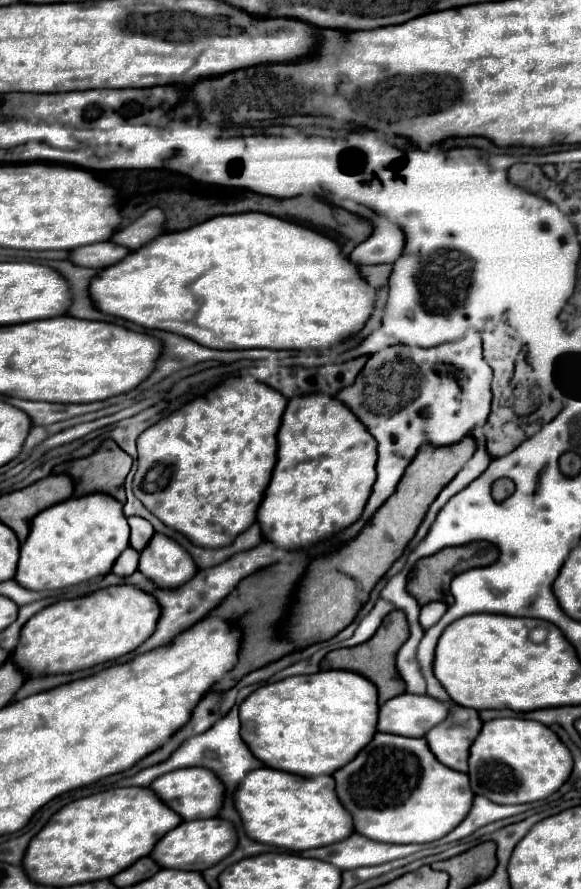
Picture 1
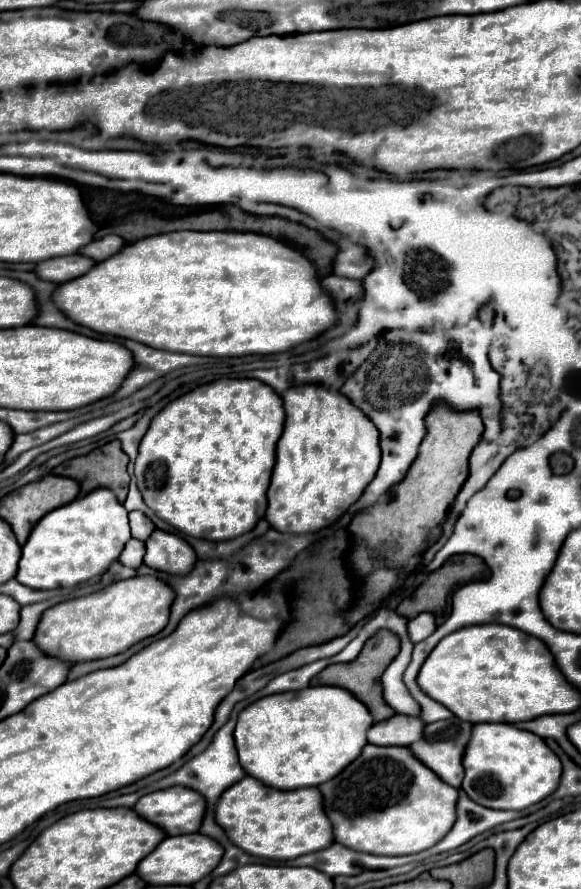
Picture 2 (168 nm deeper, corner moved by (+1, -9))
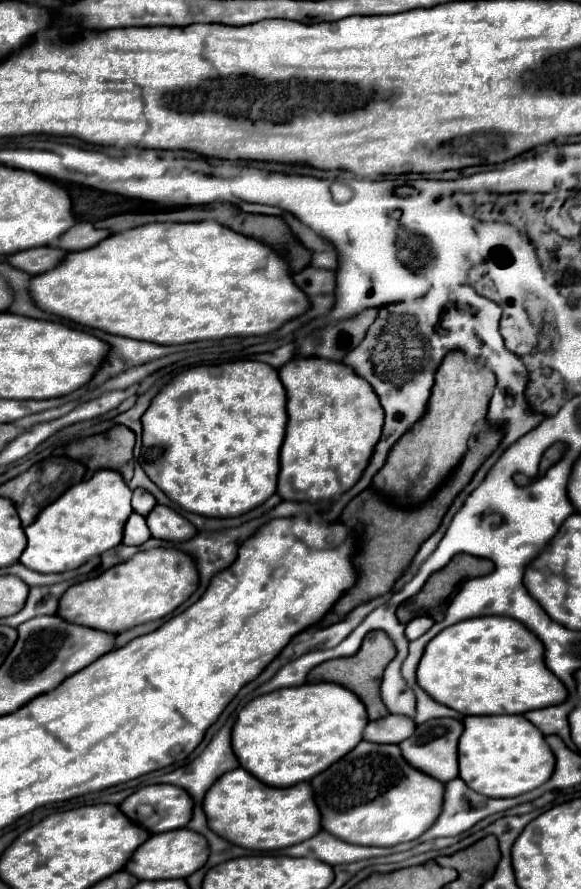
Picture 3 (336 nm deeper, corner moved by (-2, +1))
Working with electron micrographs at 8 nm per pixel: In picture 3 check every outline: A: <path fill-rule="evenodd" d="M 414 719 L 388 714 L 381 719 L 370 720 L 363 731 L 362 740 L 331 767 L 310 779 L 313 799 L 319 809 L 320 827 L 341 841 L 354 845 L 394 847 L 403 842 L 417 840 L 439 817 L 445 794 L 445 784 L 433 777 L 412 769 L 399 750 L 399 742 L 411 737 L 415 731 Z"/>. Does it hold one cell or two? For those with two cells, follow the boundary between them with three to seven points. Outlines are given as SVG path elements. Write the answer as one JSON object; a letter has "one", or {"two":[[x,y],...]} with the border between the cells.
{"A":{"two":[[362,740],[369,740],[378,744],[397,744]]}}

